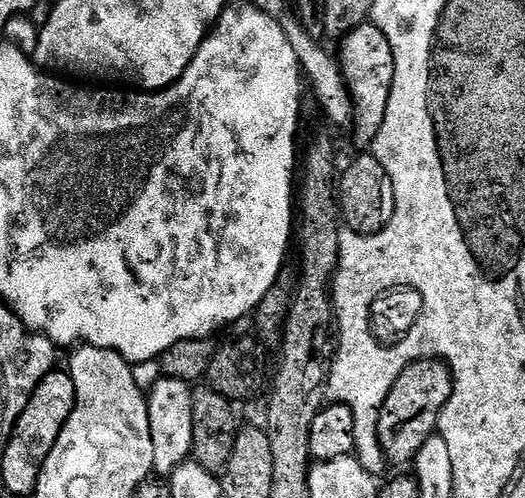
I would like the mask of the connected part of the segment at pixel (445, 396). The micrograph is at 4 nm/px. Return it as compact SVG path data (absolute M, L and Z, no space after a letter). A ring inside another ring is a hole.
M425 358L422 362L410 362L403 368L403 372L399 372L399 376L389 388L389 393L384 395L380 403L381 415L377 418L377 442L391 465L405 466L408 462L410 465L416 459L419 448L423 448L428 438L434 437L441 410L447 404L452 391L453 376L449 373L448 366L440 360Z

